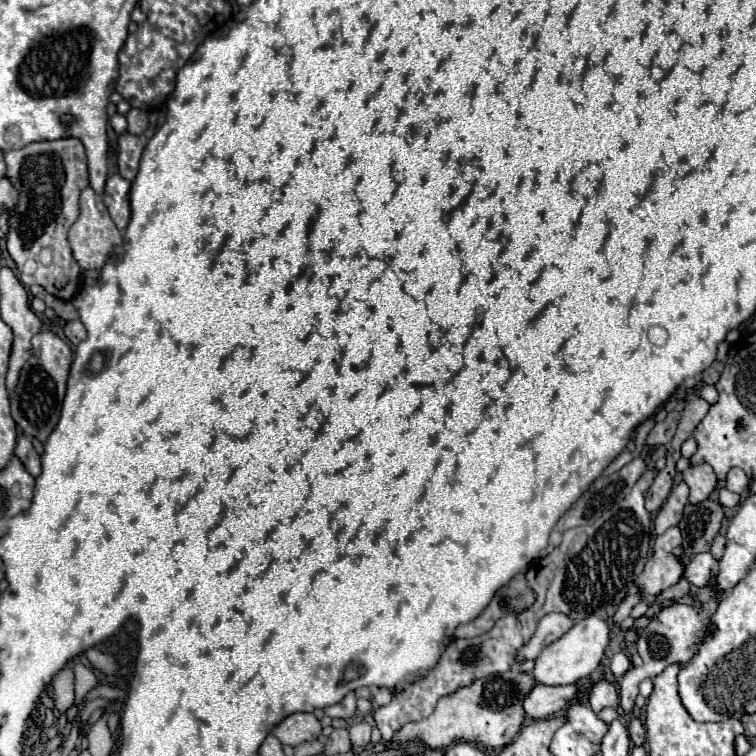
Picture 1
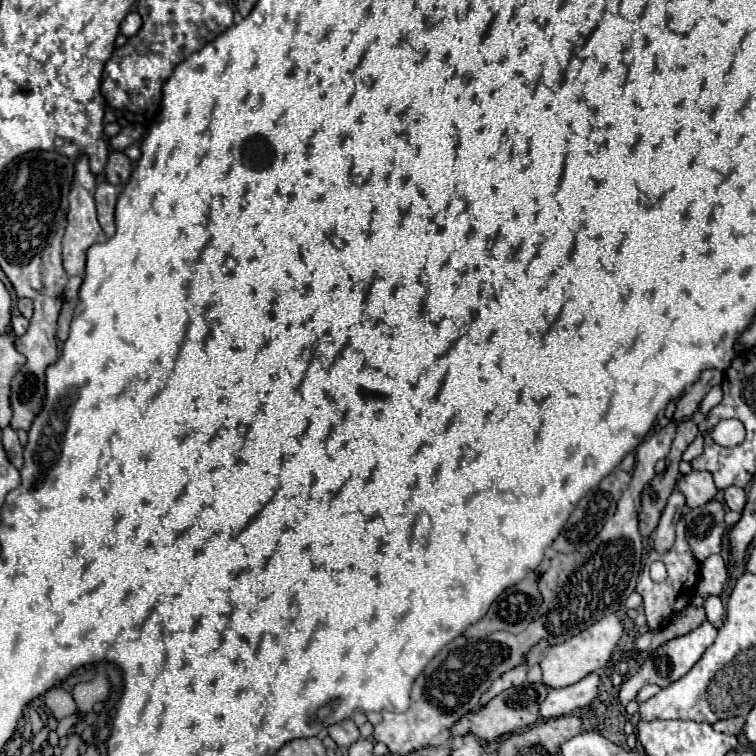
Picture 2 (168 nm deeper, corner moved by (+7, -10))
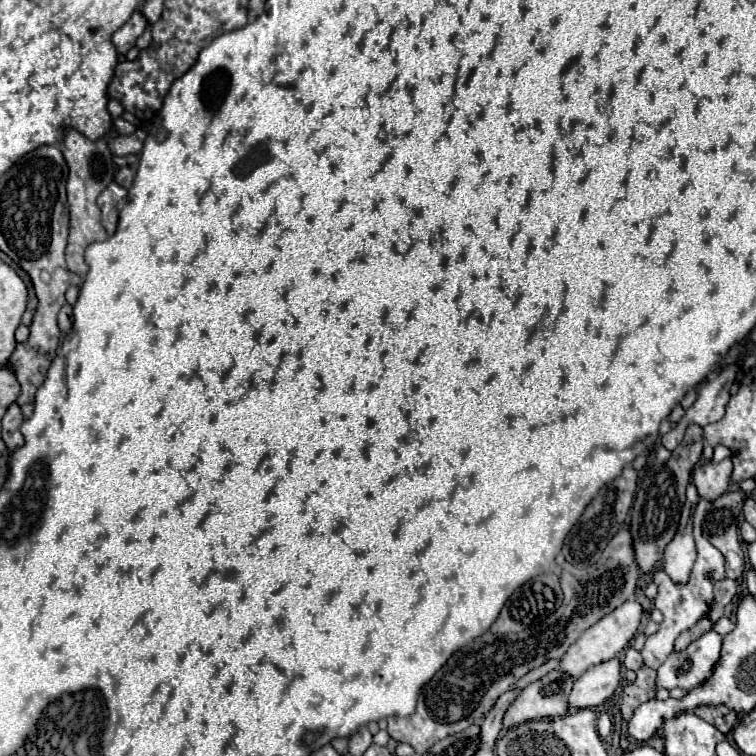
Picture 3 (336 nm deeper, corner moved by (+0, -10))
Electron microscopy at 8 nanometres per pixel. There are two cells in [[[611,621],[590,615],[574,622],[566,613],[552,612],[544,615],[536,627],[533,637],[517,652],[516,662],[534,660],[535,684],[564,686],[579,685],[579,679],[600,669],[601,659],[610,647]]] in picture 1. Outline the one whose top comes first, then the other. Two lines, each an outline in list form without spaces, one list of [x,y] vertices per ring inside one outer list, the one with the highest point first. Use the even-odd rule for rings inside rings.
[[[552,612],[544,615],[539,620],[533,637],[517,652],[517,664],[523,660],[535,660],[542,649],[567,633],[573,624],[574,619],[566,613]]]
[[[590,615],[586,619],[574,622],[573,627],[556,641],[547,645],[534,660],[535,684],[564,686],[579,685],[579,679],[591,675],[595,669],[600,669],[601,659],[607,653],[605,647],[610,647],[611,621]]]

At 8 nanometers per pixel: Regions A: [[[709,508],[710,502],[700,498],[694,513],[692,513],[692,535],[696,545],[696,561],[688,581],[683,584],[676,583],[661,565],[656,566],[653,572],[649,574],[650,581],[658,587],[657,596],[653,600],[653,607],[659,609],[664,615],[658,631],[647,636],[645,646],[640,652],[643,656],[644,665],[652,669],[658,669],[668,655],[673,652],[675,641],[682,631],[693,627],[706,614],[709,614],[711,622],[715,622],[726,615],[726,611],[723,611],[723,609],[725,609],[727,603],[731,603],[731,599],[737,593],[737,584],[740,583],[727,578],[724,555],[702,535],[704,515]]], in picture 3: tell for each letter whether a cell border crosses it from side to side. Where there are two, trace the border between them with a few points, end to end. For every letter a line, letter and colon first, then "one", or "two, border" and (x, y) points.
A: two, border (725, 575), (713, 584), (713, 597), (708, 613)

